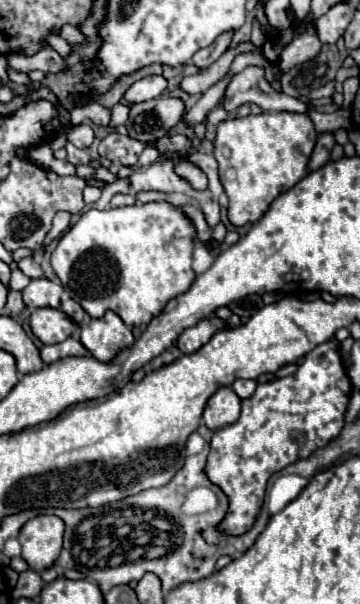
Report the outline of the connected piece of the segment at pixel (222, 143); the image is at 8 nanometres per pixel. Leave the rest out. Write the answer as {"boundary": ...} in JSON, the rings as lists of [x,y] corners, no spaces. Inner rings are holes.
{"boundary":[[[264,112],[220,122],[214,140],[214,158],[220,164],[220,182],[228,194],[230,222],[234,226],[258,222],[280,192],[306,176],[314,144],[316,130],[306,114]],[[228,174],[234,180],[226,180]]]}

